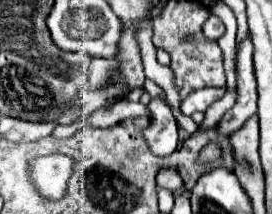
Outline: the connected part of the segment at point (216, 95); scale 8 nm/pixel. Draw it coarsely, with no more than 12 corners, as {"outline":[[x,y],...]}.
{"outline":[[204,87],[182,101],[182,113],[206,111],[226,89]]}

